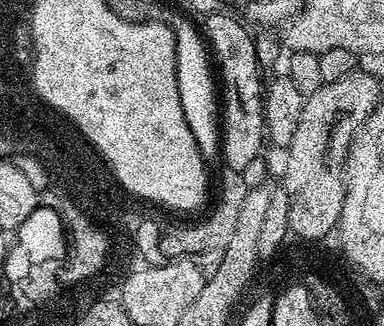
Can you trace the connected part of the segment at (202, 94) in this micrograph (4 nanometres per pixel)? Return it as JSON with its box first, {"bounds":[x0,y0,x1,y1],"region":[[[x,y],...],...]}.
{"bounds":[166,16,221,161],"region":[[[183,16],[166,17],[167,26],[174,31],[175,73],[177,74],[178,94],[185,113],[185,120],[192,130],[199,152],[204,161],[218,159],[221,134],[219,131],[219,100],[210,51],[202,33]]]}

